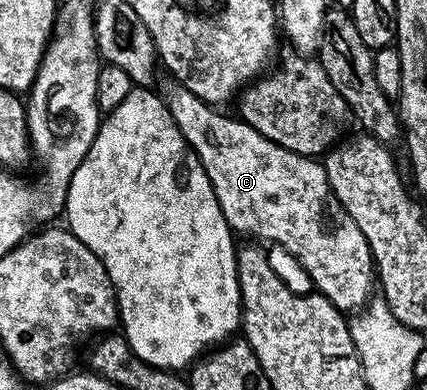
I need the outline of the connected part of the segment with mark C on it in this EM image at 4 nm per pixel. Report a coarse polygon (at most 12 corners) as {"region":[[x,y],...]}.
{"region":[[161,88],[229,228],[280,245],[339,310],[371,248],[314,157]]}

